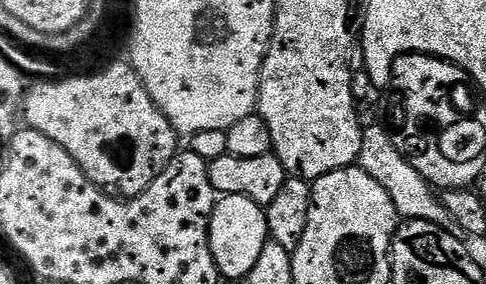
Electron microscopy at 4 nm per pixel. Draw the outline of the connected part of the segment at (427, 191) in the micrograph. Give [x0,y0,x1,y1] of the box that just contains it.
[358,126,468,240]

